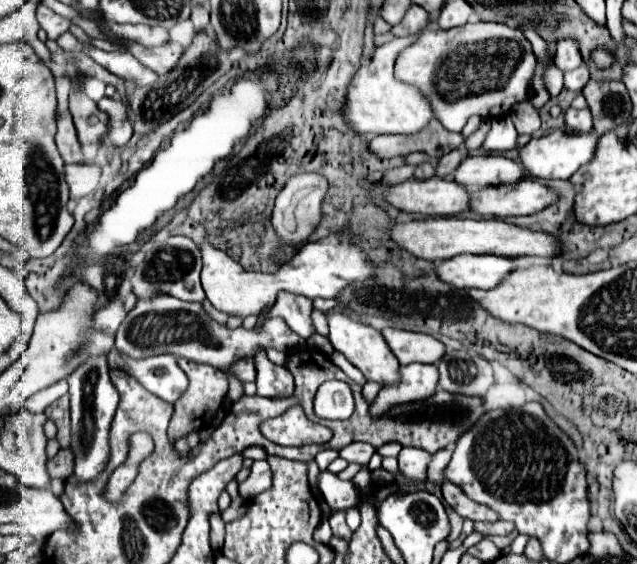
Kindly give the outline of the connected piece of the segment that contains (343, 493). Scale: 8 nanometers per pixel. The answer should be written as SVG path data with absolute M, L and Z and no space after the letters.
M331 476L335 486L331 488L321 488L321 494L325 498L325 502L331 506L331 512L341 510L341 508L349 508L349 506L357 506L359 496L357 496L357 488L353 482L343 482L337 476Z

